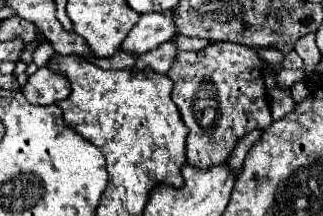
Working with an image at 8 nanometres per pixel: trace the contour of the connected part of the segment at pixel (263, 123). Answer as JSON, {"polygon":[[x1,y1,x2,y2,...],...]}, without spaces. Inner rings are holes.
{"polygon":[[217,42,199,52,179,52,175,66,169,70,173,80,171,98,179,108,179,114,189,128,187,136,187,164,207,170,223,164,235,144,251,130,267,130,273,118,267,104,267,92,263,84,265,64,259,56,241,44]]}

